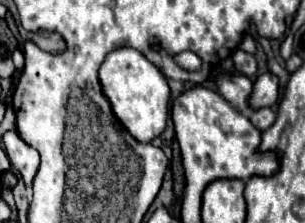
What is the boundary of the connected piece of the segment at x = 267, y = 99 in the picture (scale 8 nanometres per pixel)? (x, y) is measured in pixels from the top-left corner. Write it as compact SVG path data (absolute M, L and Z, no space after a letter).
M271 73L259 75L253 83L253 91L247 99L251 111L257 111L261 107L271 107L279 99L279 79Z

